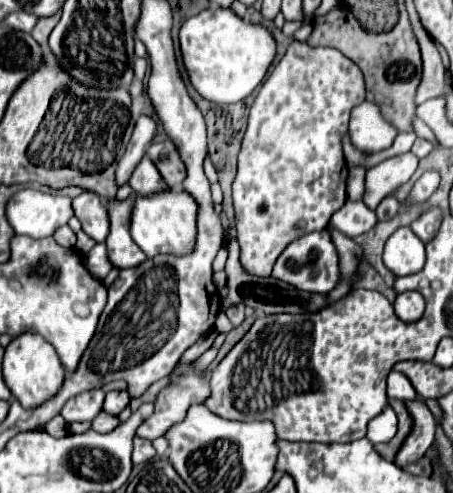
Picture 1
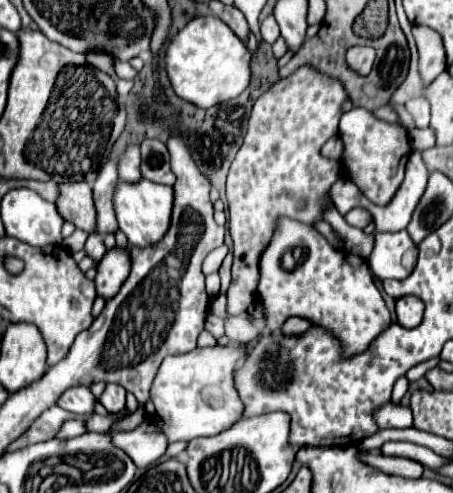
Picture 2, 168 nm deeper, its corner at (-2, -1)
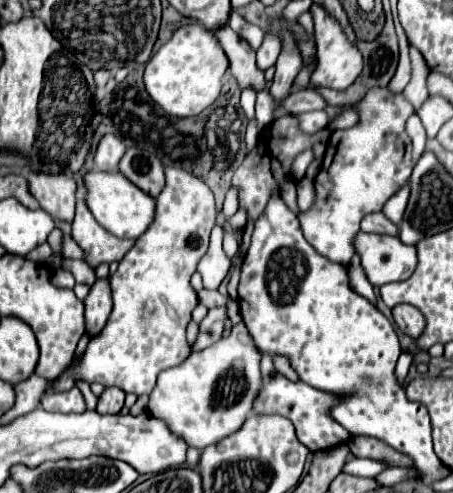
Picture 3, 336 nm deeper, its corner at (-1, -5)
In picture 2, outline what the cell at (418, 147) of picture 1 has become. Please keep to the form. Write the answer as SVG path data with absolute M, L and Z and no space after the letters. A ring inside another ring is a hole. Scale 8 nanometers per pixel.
M422 128L422 130L412 130L410 132L410 144L412 144L412 150L426 150L426 148L432 148L436 144L436 136L434 136L434 130L432 128Z

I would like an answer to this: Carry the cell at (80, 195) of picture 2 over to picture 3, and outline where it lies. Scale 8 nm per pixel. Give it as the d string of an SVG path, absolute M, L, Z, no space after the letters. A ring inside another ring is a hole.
M31 174L29 186L33 188L33 194L37 196L41 208L51 214L55 220L61 222L73 222L75 218L75 190L77 182L67 176L51 176L51 174Z

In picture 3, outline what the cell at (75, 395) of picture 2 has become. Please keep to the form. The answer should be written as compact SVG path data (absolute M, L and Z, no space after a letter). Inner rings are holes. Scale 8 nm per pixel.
M71 388L69 392L59 392L57 396L45 396L45 400L41 400L41 406L49 412L85 412L85 400L79 388Z

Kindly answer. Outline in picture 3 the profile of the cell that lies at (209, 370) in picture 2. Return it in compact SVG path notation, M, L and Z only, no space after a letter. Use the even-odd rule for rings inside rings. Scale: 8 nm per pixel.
M239 322L233 326L227 338L221 338L217 344L205 350L193 352L179 366L163 370L157 378L157 386L149 396L149 412L155 418L167 422L169 430L183 438L187 446L203 450L209 444L217 444L219 440L237 432L251 412L251 404L261 390L259 360L261 352L257 350L253 336L249 334L247 326ZM229 378L231 402L223 390Z

